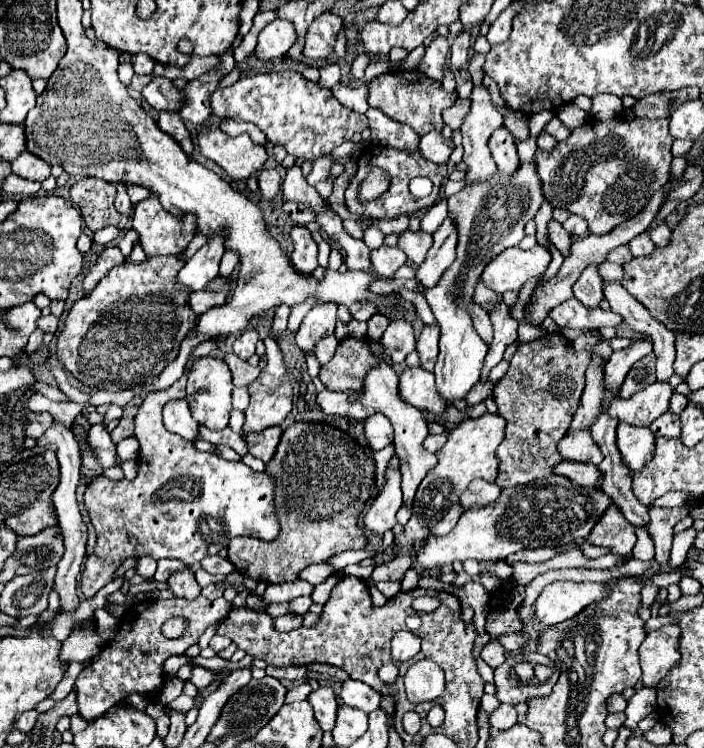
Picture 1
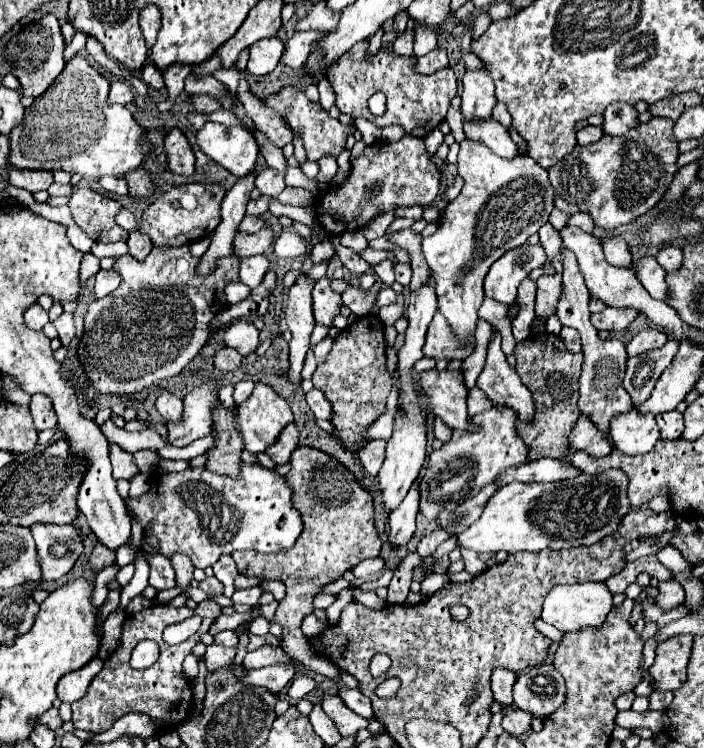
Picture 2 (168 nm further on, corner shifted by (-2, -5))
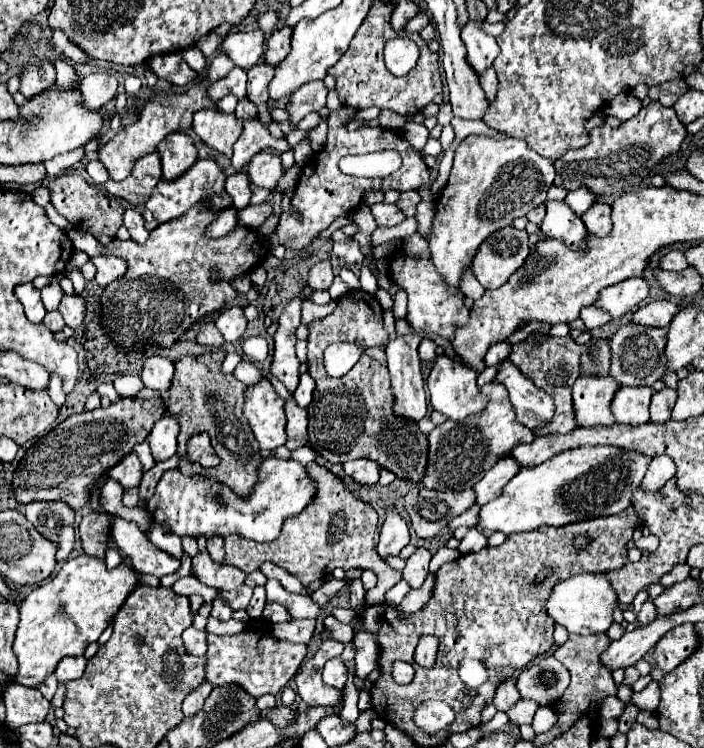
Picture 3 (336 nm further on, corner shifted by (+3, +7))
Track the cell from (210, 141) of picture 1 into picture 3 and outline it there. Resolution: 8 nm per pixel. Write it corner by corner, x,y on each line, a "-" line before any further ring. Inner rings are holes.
214,108
198,110
192,122
194,132
202,138
202,142
228,158
232,156
232,146
242,134
242,124
234,118
234,114
224,114

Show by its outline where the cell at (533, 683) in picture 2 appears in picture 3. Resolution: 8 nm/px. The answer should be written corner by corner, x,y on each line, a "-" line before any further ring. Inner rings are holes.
542,658
542,664
524,668
516,680
522,698
530,698
540,706
556,704
570,684
570,672
554,658

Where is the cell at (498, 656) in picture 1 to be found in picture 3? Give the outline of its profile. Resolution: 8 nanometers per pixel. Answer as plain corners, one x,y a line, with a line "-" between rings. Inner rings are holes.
506,678
506,680
500,682
500,686
498,686
496,696
494,696
492,702
494,702
494,706
498,710
504,710
506,712
506,708
510,708
510,704
516,704
518,700
520,700
520,694
516,690
514,680
512,678

